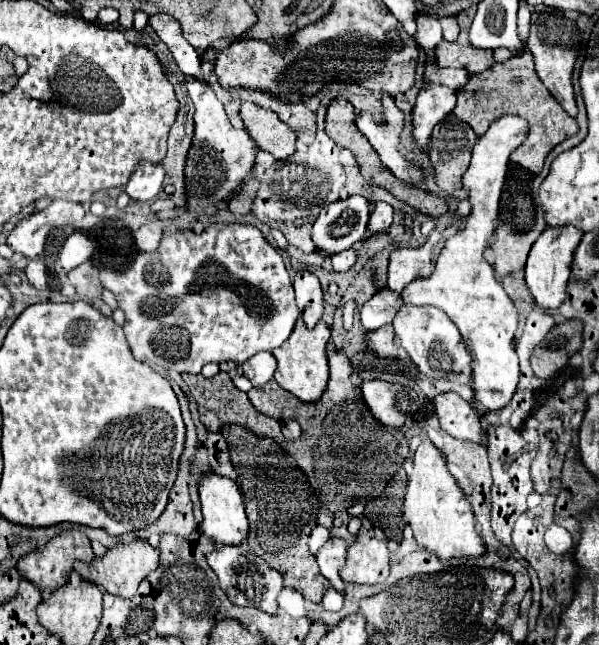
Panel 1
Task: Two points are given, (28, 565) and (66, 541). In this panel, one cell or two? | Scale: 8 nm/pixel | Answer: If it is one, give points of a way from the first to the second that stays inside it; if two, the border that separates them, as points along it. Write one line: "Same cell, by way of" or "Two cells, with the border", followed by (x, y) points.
Same cell, by way of (31, 568), (43, 571), (51, 550)

